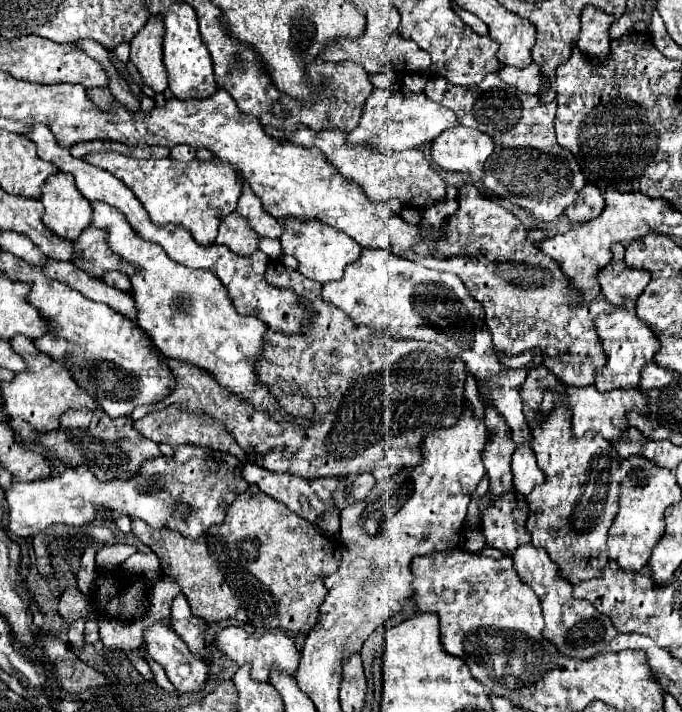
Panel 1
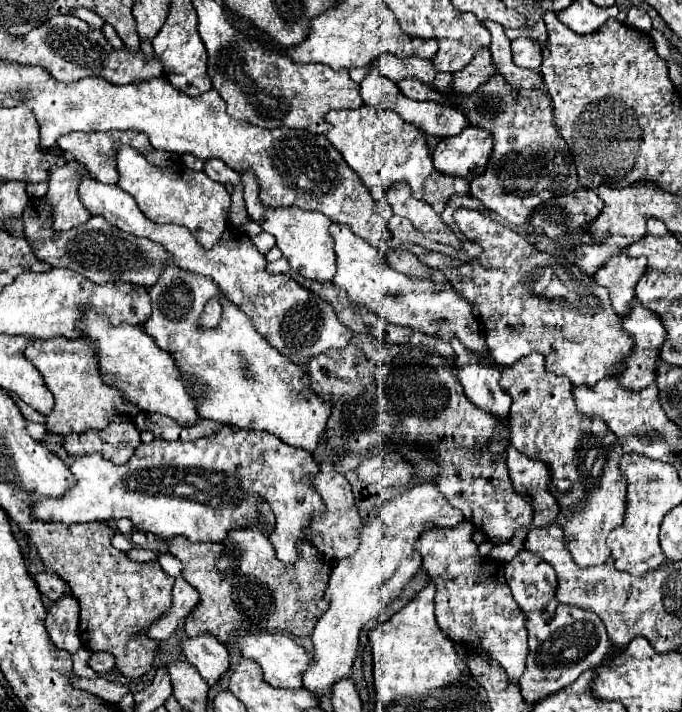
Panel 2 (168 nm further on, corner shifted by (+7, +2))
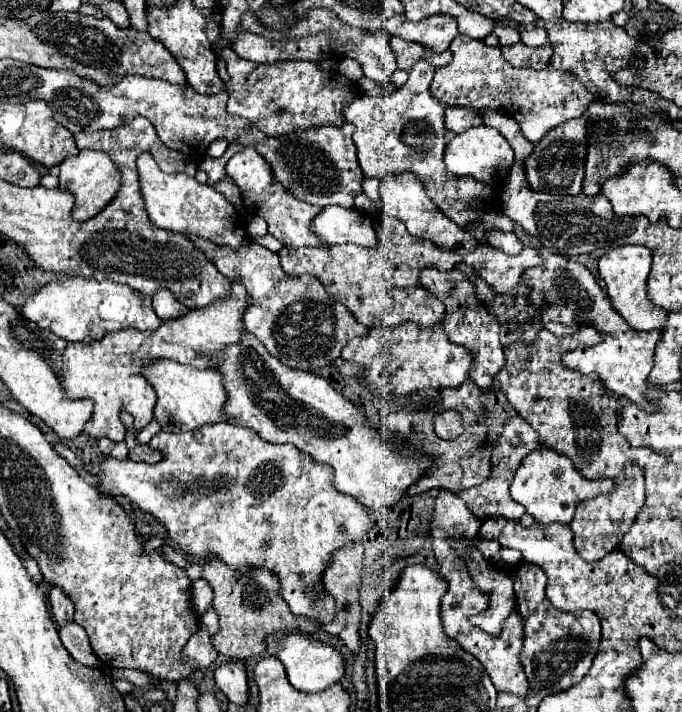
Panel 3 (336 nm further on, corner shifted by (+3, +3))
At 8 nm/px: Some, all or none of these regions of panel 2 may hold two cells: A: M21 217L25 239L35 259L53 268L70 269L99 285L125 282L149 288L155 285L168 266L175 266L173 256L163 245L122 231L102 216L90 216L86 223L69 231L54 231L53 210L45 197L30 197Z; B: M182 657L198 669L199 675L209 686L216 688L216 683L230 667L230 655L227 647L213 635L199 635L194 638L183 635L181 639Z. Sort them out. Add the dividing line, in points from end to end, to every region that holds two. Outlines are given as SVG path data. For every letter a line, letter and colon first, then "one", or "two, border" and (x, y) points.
A: one
B: one

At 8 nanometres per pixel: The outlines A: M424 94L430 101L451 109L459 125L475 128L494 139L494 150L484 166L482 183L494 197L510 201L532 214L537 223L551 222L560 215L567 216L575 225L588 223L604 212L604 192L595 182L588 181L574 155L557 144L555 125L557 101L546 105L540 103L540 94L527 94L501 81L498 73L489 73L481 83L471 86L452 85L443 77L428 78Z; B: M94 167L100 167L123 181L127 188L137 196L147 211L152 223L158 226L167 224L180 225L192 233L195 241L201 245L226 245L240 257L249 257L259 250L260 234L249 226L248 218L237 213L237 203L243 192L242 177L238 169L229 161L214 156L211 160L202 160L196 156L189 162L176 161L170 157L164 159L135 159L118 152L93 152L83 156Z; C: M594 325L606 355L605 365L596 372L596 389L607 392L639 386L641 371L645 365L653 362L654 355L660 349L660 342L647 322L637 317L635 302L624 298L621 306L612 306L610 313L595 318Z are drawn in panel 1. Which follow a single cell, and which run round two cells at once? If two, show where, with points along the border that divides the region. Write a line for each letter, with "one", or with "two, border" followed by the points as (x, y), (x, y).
A: two, border (588, 182), (578, 191), (576, 199), (564, 213)
B: two, border (236, 210), (229, 212), (220, 221), (214, 243)
C: one

